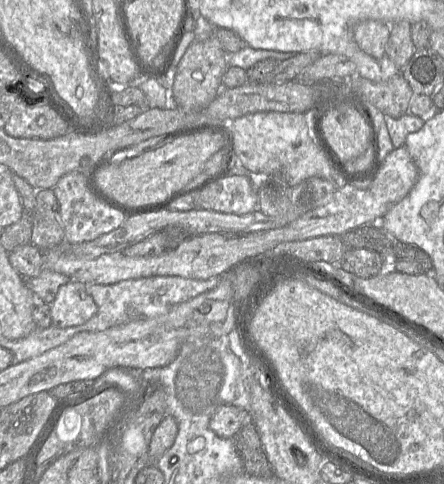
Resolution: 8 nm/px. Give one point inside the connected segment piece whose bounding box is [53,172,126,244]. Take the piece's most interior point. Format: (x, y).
(84, 218)

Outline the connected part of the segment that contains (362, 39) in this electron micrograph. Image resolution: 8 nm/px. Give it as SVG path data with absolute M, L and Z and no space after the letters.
M365 20L354 26L353 37L362 51L381 60L390 37L390 25L377 20Z

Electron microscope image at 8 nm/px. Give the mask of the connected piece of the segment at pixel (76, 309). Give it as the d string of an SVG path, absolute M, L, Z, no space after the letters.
M76 281L62 285L49 306L51 325L56 328L82 325L97 312L97 305L86 292L86 285Z

